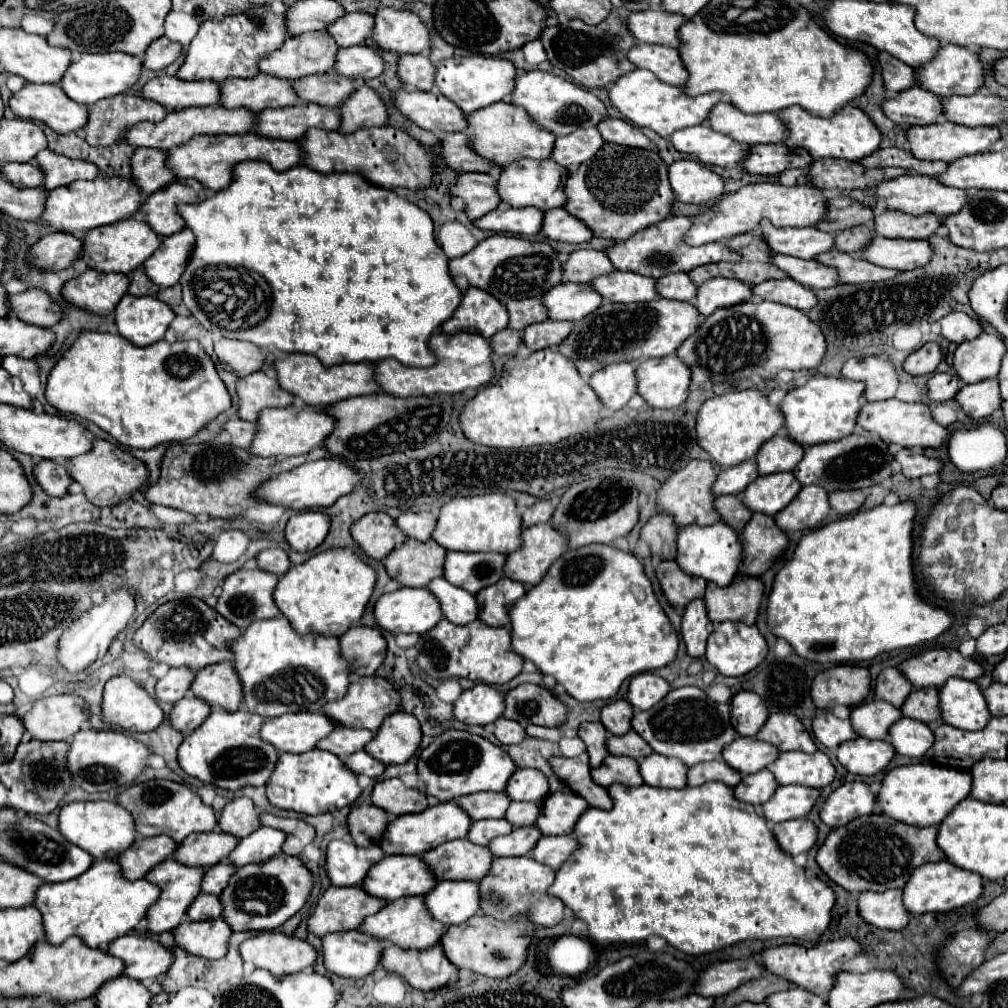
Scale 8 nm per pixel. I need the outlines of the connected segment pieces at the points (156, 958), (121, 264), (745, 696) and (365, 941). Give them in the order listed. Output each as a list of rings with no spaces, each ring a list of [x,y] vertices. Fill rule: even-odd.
[[[129,933],[113,941],[113,945],[109,945],[107,951],[125,961],[123,975],[145,983],[155,981],[175,961],[171,949],[163,947],[159,941],[135,933]]]
[[[125,219],[117,221],[113,225],[103,225],[87,231],[83,235],[83,251],[81,261],[85,261],[87,267],[101,271],[101,273],[131,273],[135,267],[143,265],[145,259],[149,259],[161,245],[161,237],[153,233],[143,221]]]
[[[739,691],[731,699],[731,721],[739,735],[755,737],[769,717],[767,705],[753,691]]]
[[[337,931],[323,937],[325,967],[341,977],[359,979],[373,973],[381,961],[385,943],[365,931]]]

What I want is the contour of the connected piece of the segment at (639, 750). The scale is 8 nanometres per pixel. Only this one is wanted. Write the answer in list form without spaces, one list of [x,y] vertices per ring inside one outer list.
[[[633,729],[621,737],[611,735],[609,737],[609,753],[611,755],[629,755],[633,759],[643,759],[647,755],[653,753],[651,745],[647,745],[639,733],[635,733]]]

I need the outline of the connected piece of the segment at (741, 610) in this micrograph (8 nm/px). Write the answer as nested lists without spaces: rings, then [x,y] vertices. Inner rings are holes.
[[[737,575],[733,585],[729,587],[719,587],[709,583],[705,593],[709,619],[713,623],[741,621],[747,625],[755,625],[763,593],[765,585],[761,577]]]

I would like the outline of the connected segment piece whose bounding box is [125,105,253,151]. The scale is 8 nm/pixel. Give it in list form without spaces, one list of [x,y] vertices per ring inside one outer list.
[[[211,105],[211,107],[189,107],[181,111],[171,111],[163,121],[151,123],[151,121],[141,121],[137,125],[131,125],[125,133],[125,143],[131,147],[151,147],[159,151],[167,151],[173,145],[181,145],[181,141],[187,141],[189,137],[201,133],[201,135],[223,135],[225,131],[233,133],[249,133],[249,125],[253,125],[253,113],[249,109],[221,109],[221,105]]]

